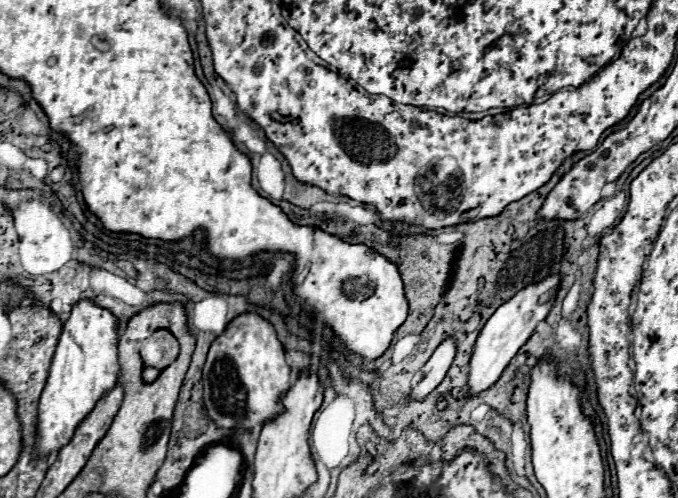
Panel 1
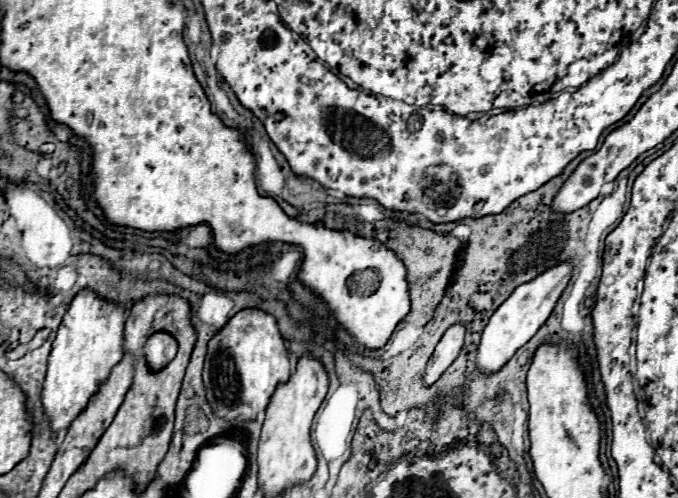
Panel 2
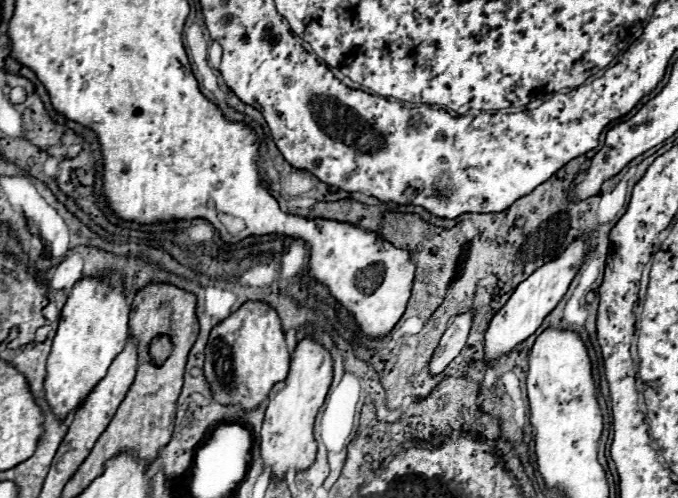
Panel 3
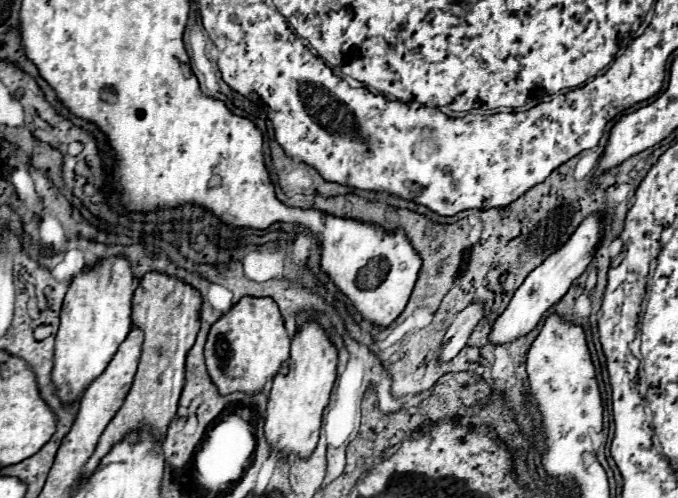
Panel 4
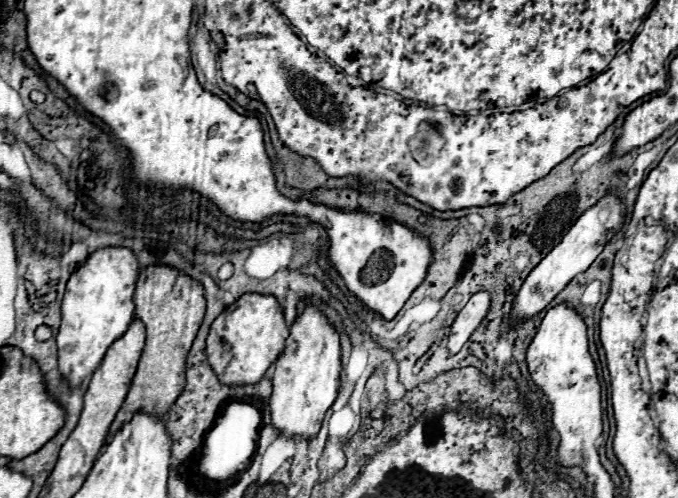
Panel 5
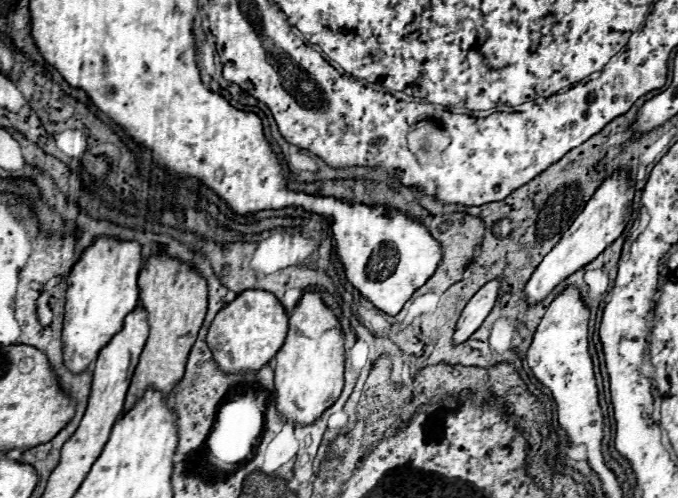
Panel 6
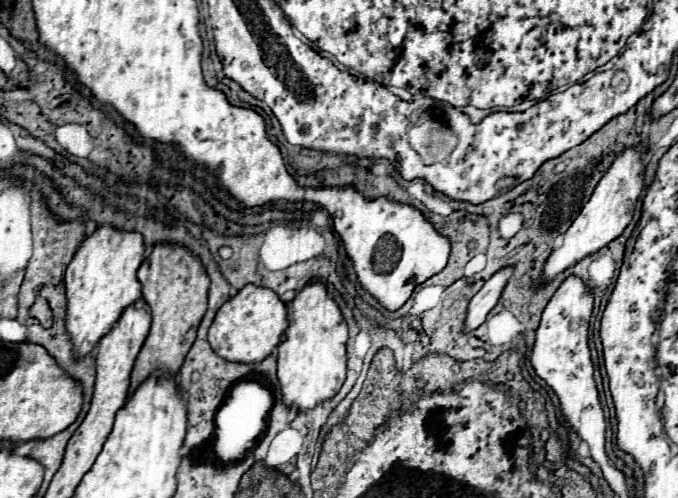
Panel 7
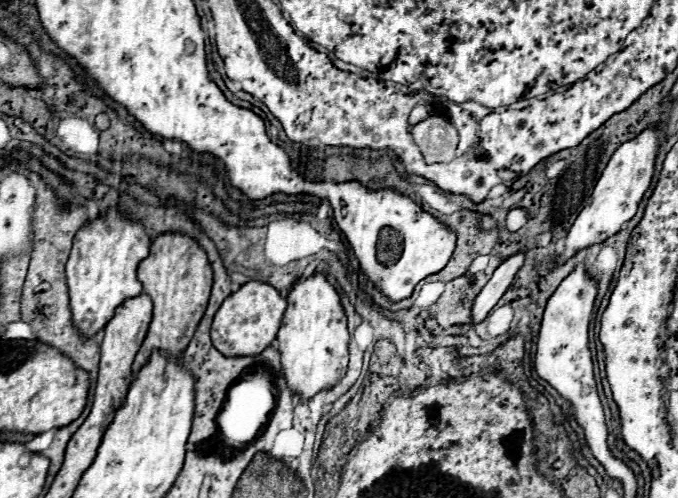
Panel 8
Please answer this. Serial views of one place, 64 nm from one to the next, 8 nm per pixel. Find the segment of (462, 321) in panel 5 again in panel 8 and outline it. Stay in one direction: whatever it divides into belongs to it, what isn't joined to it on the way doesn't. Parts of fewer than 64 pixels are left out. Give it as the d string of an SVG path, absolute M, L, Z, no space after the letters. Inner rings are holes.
M514 254L514 256L510 256L506 262L502 262L494 270L492 278L480 290L480 294L476 296L476 300L472 304L472 324L478 324L478 322L482 322L488 316L488 312L496 306L496 302L508 290L508 286L514 280L514 276L516 276L518 268L522 266L522 262L524 262L524 256L522 254Z

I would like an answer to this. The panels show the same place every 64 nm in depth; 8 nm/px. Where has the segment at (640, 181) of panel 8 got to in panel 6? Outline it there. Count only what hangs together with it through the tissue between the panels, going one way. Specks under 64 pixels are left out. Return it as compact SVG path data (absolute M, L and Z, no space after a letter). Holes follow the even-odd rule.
M618 172L612 178L604 180L604 184L596 190L592 200L580 212L580 216L562 234L562 240L552 248L552 252L544 256L536 272L532 272L524 288L524 298L530 308L544 302L560 282L564 282L570 274L590 264L598 254L604 252L606 246L610 246L622 234L632 214L632 198L634 198L634 186L630 186L630 176L626 172Z

